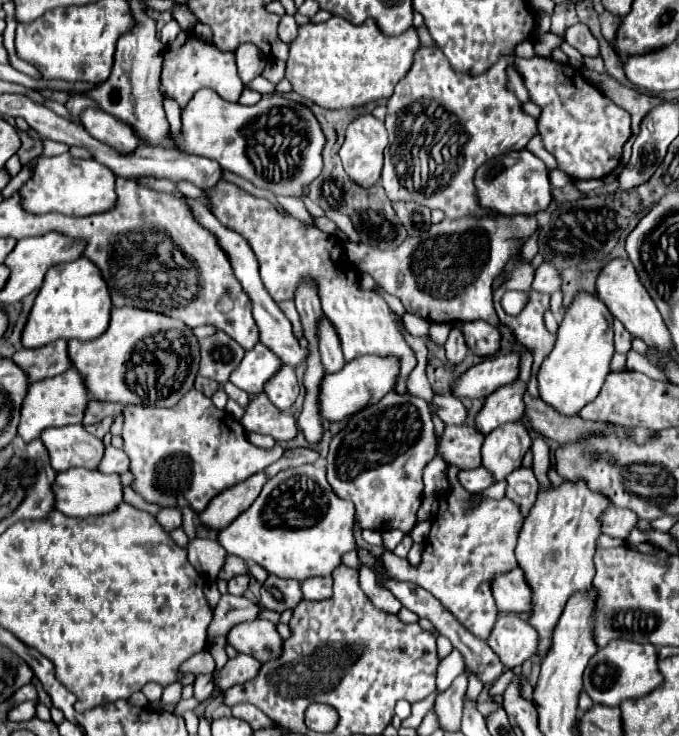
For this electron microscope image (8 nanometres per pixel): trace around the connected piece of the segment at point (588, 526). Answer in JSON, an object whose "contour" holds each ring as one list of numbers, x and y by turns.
{"contour":[[565,481,557,489,551,487,547,491,539,491,529,517,519,531,515,557,517,565,523,567,525,581,533,591,533,609,529,623,539,633,539,657,547,655,547,649,551,647,553,627,557,625,567,599,573,593,589,591,593,587,595,541,601,535,599,517,607,507,609,499,593,493,583,481]]}

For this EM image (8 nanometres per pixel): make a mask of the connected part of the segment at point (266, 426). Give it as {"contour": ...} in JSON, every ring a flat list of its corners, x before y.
{"contour":[[265,393,249,399,245,415,241,419,245,431,271,435,275,441,289,441,297,435,295,417,287,411,277,411]]}

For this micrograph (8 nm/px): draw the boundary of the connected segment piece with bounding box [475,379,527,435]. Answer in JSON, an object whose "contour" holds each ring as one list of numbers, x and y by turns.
{"contour":[[515,381,507,387,501,387,493,395,489,395,483,403,483,409,475,417,475,427,481,435,489,435,495,427,513,423,523,417,523,393,527,385,523,381]]}

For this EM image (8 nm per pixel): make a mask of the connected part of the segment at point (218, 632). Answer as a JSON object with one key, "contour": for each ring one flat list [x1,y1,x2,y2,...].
{"contour":[[223,595,221,601,217,603,217,607,213,609,213,621,209,625,209,647,213,645,215,637,227,635,233,625,257,619,259,611,261,611,261,607,249,599]]}

